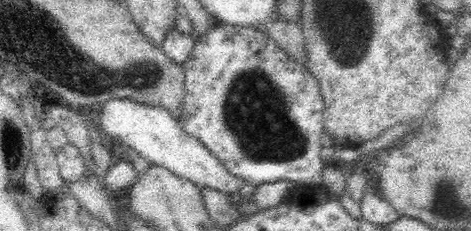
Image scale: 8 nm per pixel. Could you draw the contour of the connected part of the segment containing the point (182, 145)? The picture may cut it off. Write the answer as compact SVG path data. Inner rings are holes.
M112 99L96 107L100 107L98 128L101 128L107 137L109 136L113 140L119 141L124 147L130 147L138 152L150 165L162 166L177 176L189 179L198 187L217 189L231 196L233 199L235 195L238 194L238 190L245 184L242 178L230 174L230 172L224 168L224 164L222 164L216 156L213 156L212 153L202 145L200 140L195 137L190 137L190 135L182 130L177 118L164 107L144 105L130 99Z

